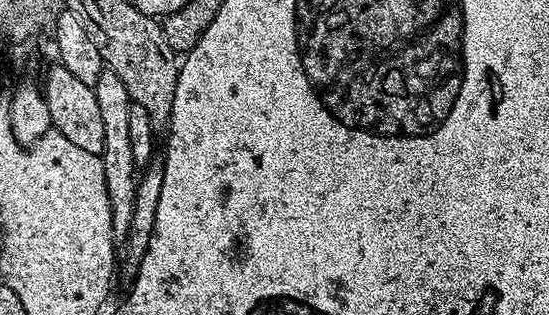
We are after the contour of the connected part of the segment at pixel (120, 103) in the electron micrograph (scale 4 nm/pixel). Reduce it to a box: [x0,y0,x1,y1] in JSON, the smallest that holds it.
[93,69,136,240]

